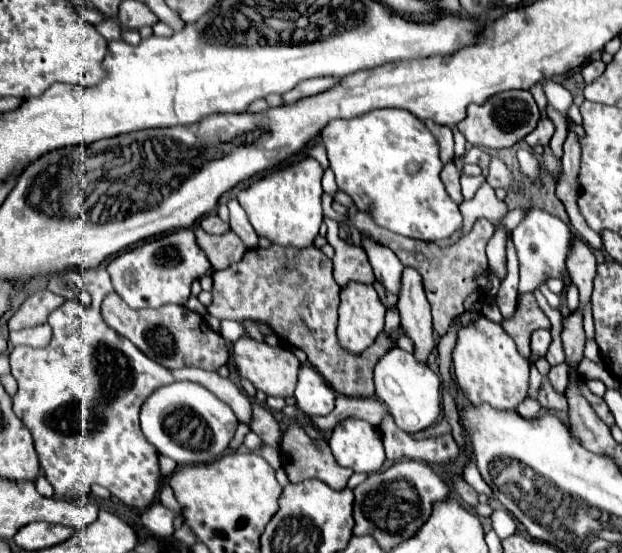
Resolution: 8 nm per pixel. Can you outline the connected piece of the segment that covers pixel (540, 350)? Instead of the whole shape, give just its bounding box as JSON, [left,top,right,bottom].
[529,330,551,364]

